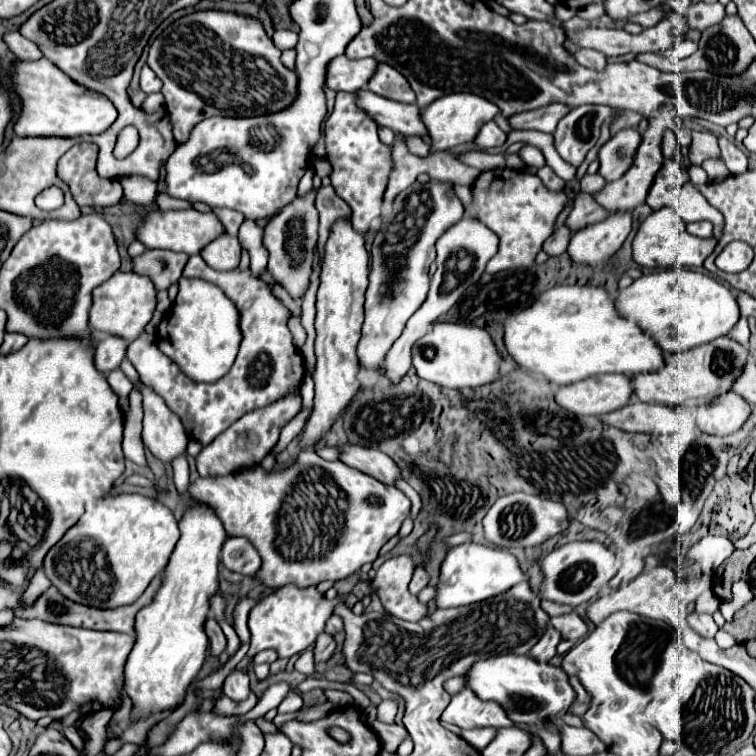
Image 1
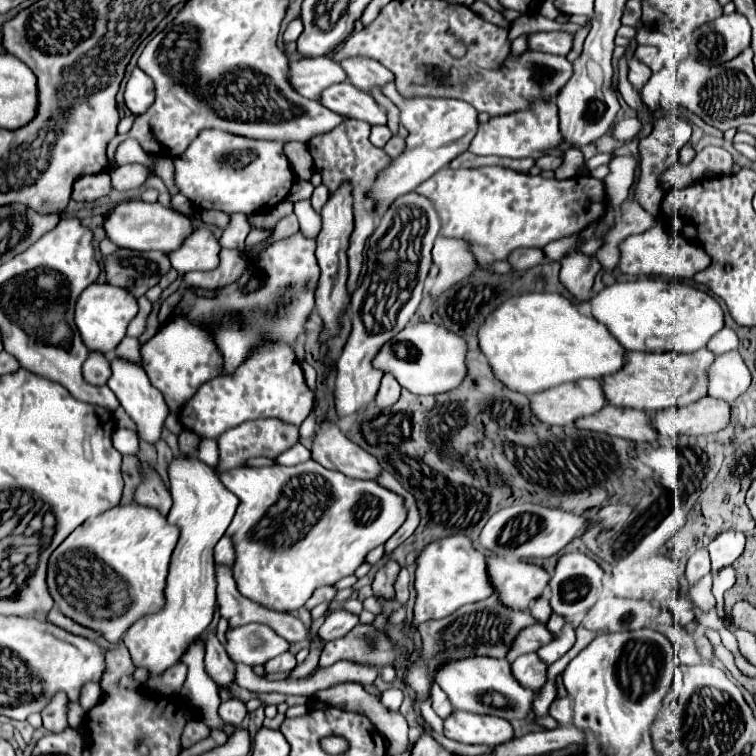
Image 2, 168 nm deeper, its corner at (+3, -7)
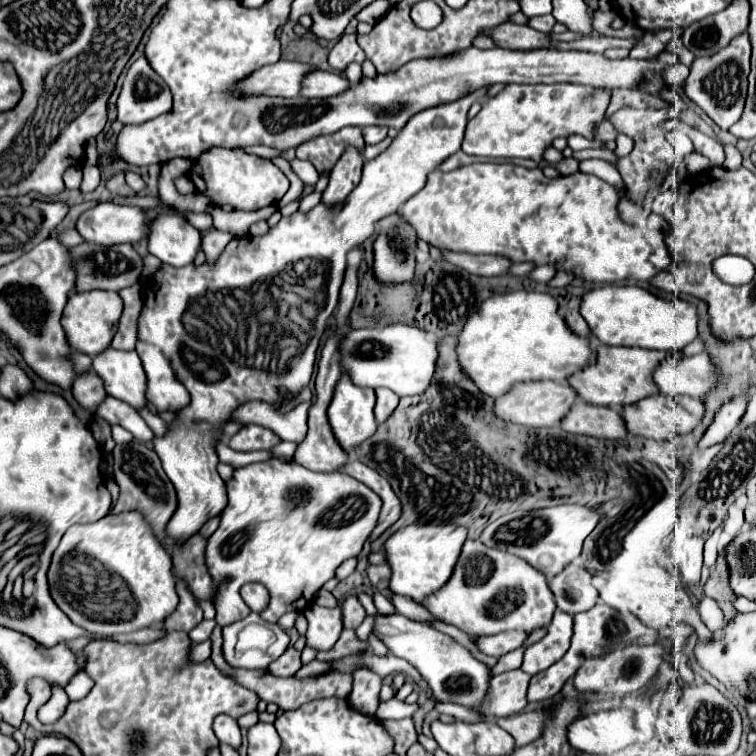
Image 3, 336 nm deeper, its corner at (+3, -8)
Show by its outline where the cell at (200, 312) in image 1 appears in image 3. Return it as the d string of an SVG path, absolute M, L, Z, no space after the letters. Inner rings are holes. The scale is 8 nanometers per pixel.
M137 342L137 354L143 362L147 374L147 400L157 408L157 412L171 410L177 412L189 402L189 392L175 378L175 372L163 352L145 342Z

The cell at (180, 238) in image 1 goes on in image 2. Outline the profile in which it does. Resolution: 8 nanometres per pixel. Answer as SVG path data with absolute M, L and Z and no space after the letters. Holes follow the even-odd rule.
M129 201L129 203L121 203L115 205L107 219L105 219L105 231L107 237L119 245L119 247L127 247L127 249L135 249L135 251L177 251L183 245L183 239L187 235L191 235L191 231L195 231L195 225L189 217L163 207L159 203L145 203L145 201Z

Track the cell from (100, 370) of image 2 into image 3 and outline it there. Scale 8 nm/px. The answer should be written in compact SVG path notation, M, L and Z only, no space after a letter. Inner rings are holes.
M91 370L87 374L79 374L79 378L75 378L73 388L71 388L75 400L89 412L93 412L107 396L105 388L103 388L103 380Z

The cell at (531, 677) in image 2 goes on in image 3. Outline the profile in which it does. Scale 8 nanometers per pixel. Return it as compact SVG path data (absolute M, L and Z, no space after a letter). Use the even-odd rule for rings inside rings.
M511 670L499 674L491 680L487 700L483 704L471 708L481 716L503 718L511 714L519 714L527 706L527 686L531 676L523 670Z

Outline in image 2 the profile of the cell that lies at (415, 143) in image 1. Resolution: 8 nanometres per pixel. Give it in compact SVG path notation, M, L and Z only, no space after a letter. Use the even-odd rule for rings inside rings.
M391 137L389 143L383 147L391 157L399 157L403 153L403 147L405 147L405 139L401 137Z

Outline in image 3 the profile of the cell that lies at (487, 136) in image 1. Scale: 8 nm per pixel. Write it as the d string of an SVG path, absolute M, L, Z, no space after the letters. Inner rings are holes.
M507 84L467 122L461 150L471 156L531 158L539 164L545 148L559 136L581 134L593 140L595 126L605 120L609 96L609 90L579 84Z

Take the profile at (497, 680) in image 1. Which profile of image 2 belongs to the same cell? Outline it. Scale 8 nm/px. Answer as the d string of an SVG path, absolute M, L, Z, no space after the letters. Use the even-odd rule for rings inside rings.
M469 657L469 659L455 661L455 663L447 663L435 673L435 681L447 693L455 709L497 715L507 721L527 719L527 715L531 713L531 703L535 701L535 695L537 695L537 693L527 691L527 687L515 683L511 675L511 663L507 659ZM485 699L493 699L493 703L487 703Z

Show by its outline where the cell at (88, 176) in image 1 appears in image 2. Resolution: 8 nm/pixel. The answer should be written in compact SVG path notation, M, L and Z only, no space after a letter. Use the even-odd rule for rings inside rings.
M107 173L81 175L73 183L73 201L95 201L111 193L111 179Z

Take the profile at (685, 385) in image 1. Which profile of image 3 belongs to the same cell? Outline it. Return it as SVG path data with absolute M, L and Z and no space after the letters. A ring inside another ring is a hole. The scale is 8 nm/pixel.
M595 344L595 364L591 368L583 368L583 372L577 372L571 376L571 388L579 392L579 398L583 402L595 404L595 406L627 406L633 402L639 402L647 396L657 394L657 388L651 380L651 374L657 364L661 364L665 358L669 358L669 352L657 352L657 350L643 350L643 348L623 348L623 346L605 346Z

